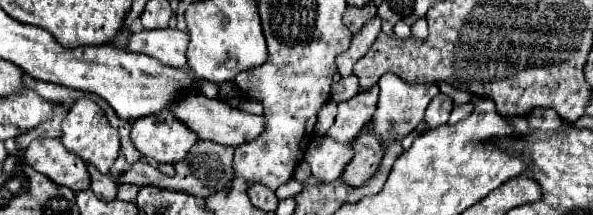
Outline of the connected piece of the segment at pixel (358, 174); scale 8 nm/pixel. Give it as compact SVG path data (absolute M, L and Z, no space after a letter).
M362 132L352 142L354 156L342 172L342 180L348 186L362 186L372 172L376 172L382 158L382 144L374 134Z

